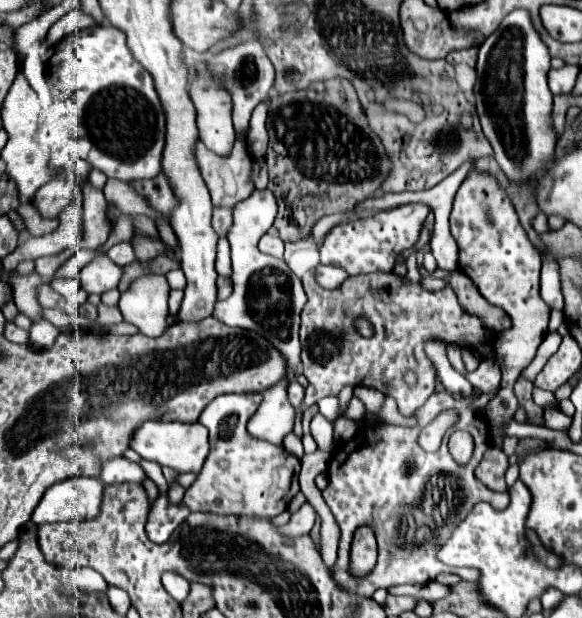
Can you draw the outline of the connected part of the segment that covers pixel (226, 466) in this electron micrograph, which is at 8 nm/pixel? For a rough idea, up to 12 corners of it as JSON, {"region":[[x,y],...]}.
{"region":[[262,393],[216,397],[190,511],[276,517],[300,461],[256,441]]}

